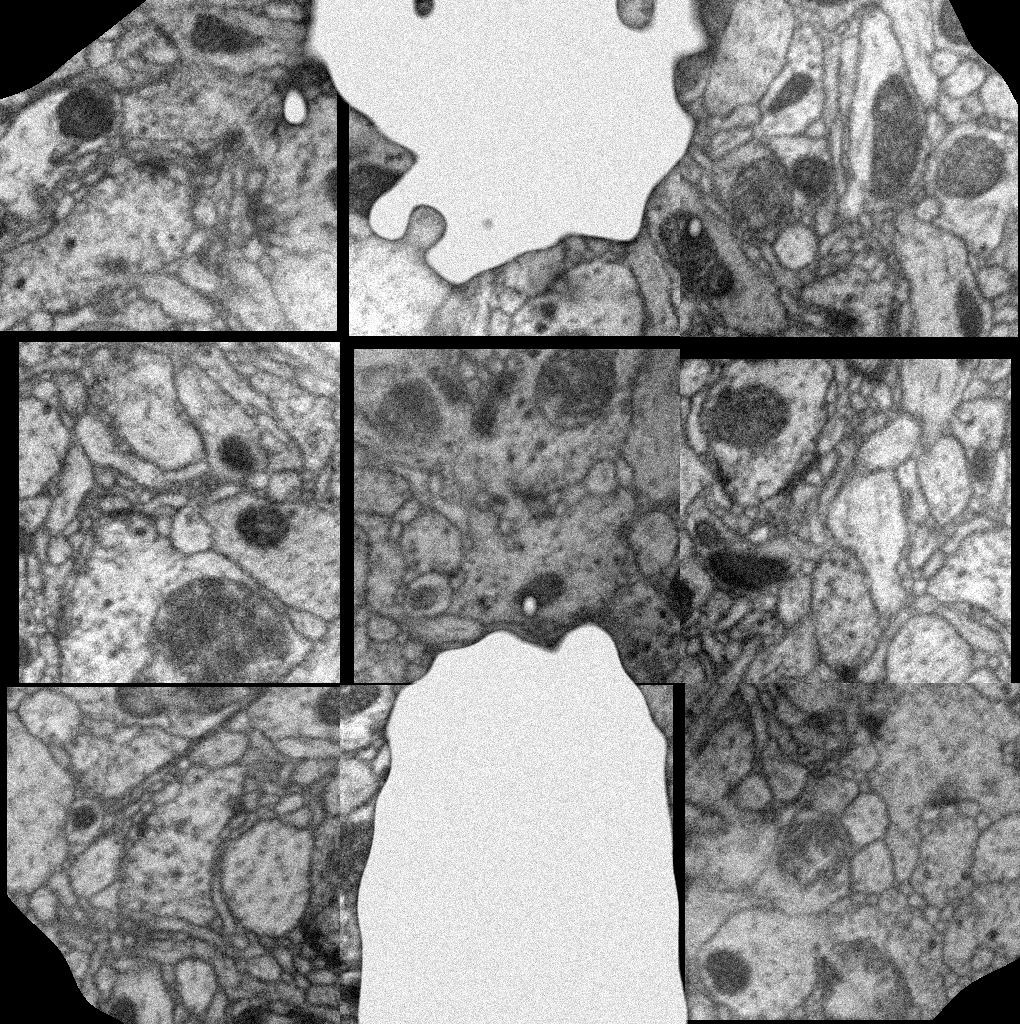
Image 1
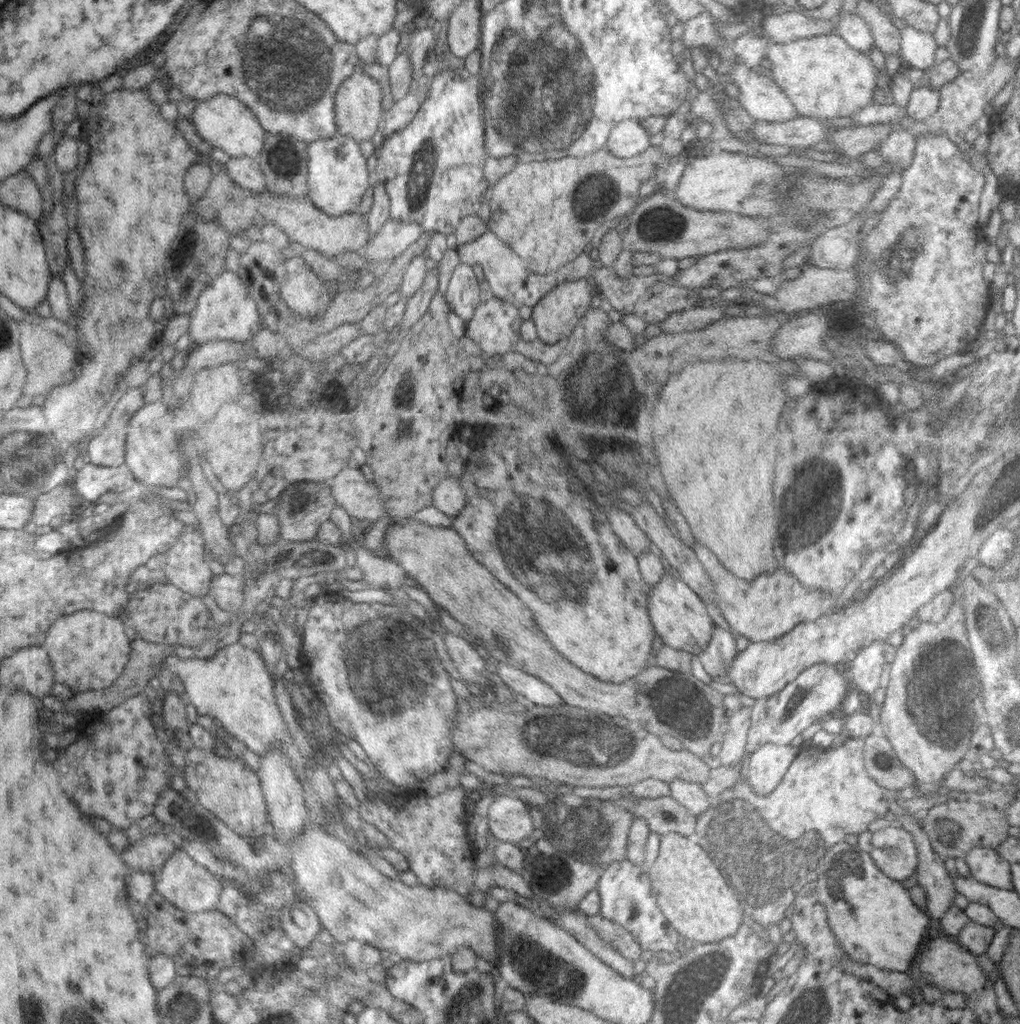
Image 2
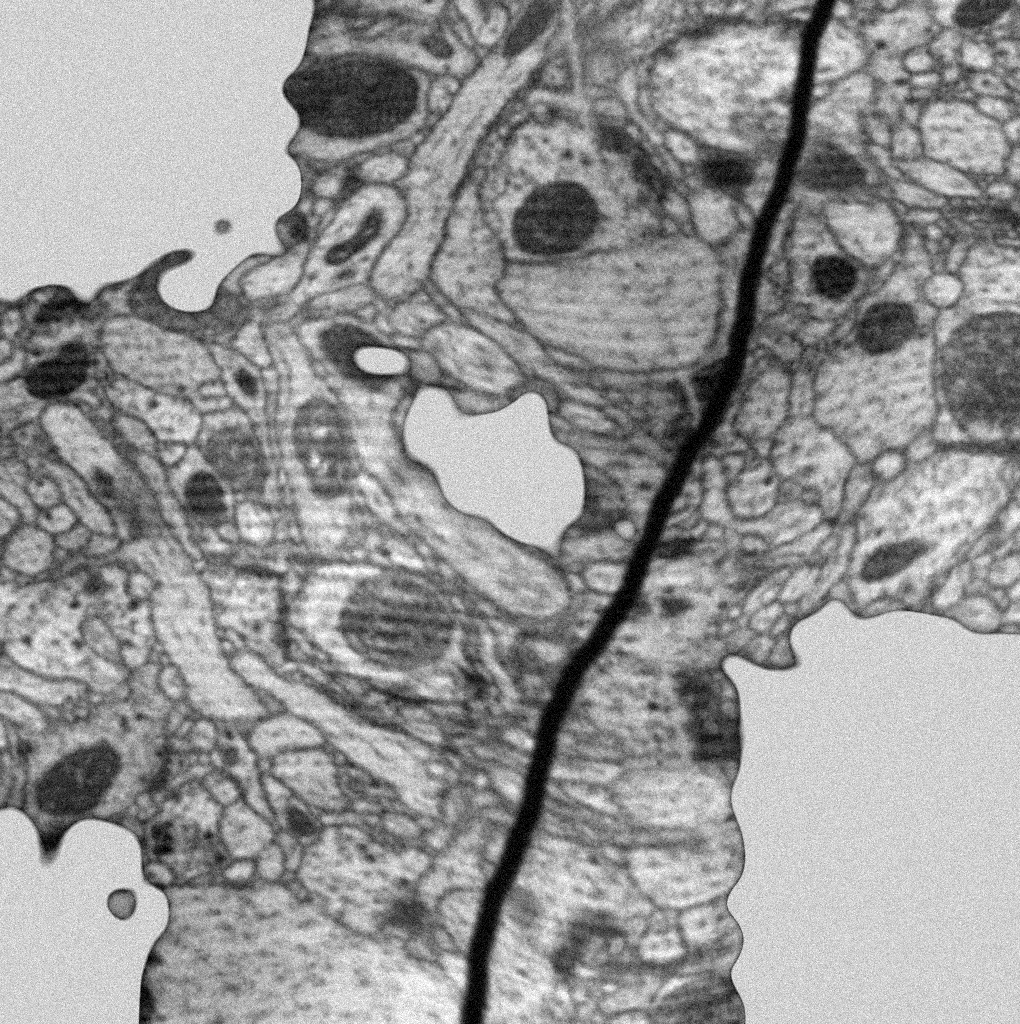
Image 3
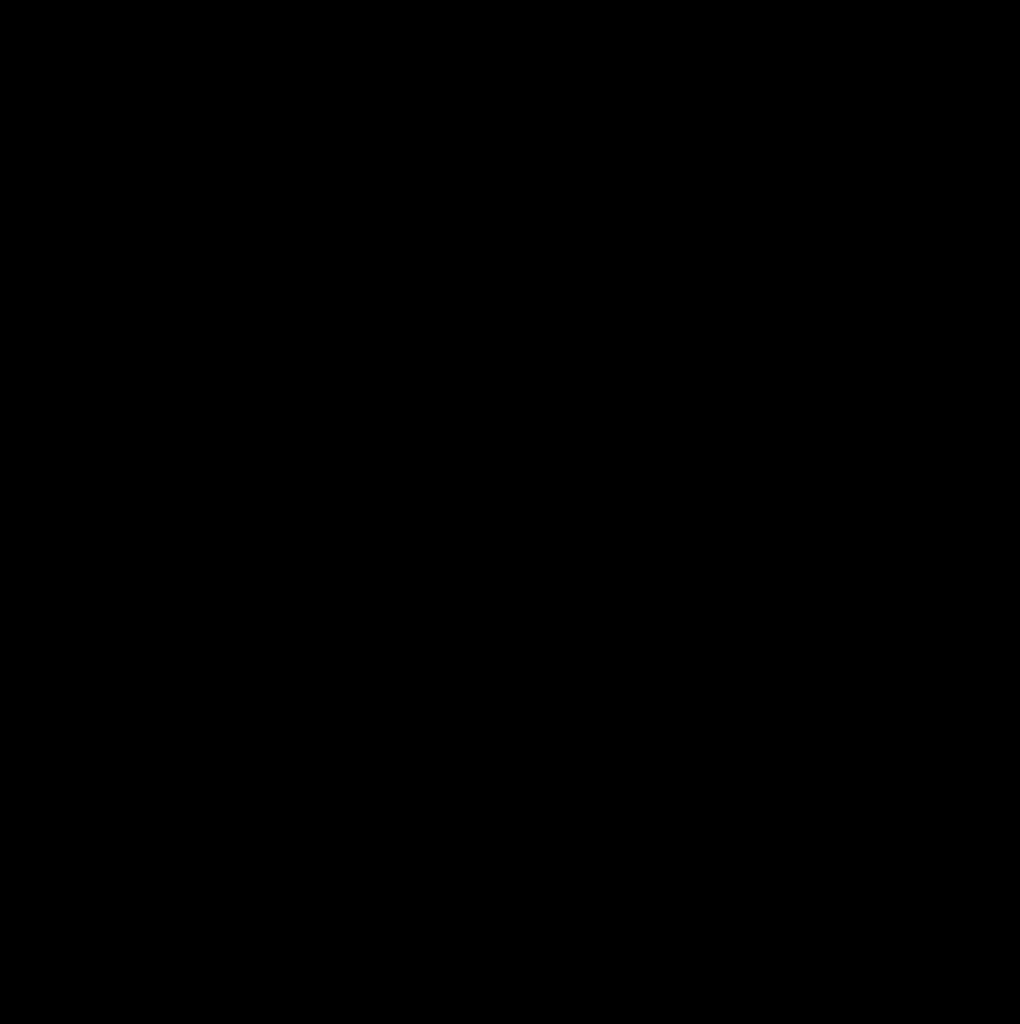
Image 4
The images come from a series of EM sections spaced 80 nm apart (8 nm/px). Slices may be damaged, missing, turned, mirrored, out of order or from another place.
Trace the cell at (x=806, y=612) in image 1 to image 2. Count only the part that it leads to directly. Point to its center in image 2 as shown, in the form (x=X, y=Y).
(x=227, y=592)

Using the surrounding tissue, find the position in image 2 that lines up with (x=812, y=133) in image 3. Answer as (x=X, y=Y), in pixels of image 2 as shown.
(x=845, y=200)

